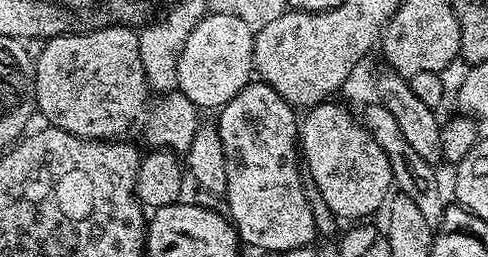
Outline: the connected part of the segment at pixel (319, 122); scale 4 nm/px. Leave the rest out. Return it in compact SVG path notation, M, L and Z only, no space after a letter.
M324 102L306 109L299 126L301 160L306 172L313 174L313 182L317 182L317 190L321 190L321 195L332 214L337 218L349 220L347 222L359 222L364 218L371 218L378 208L380 211L392 191L389 158L356 117L354 120L341 105L331 103L335 102Z

